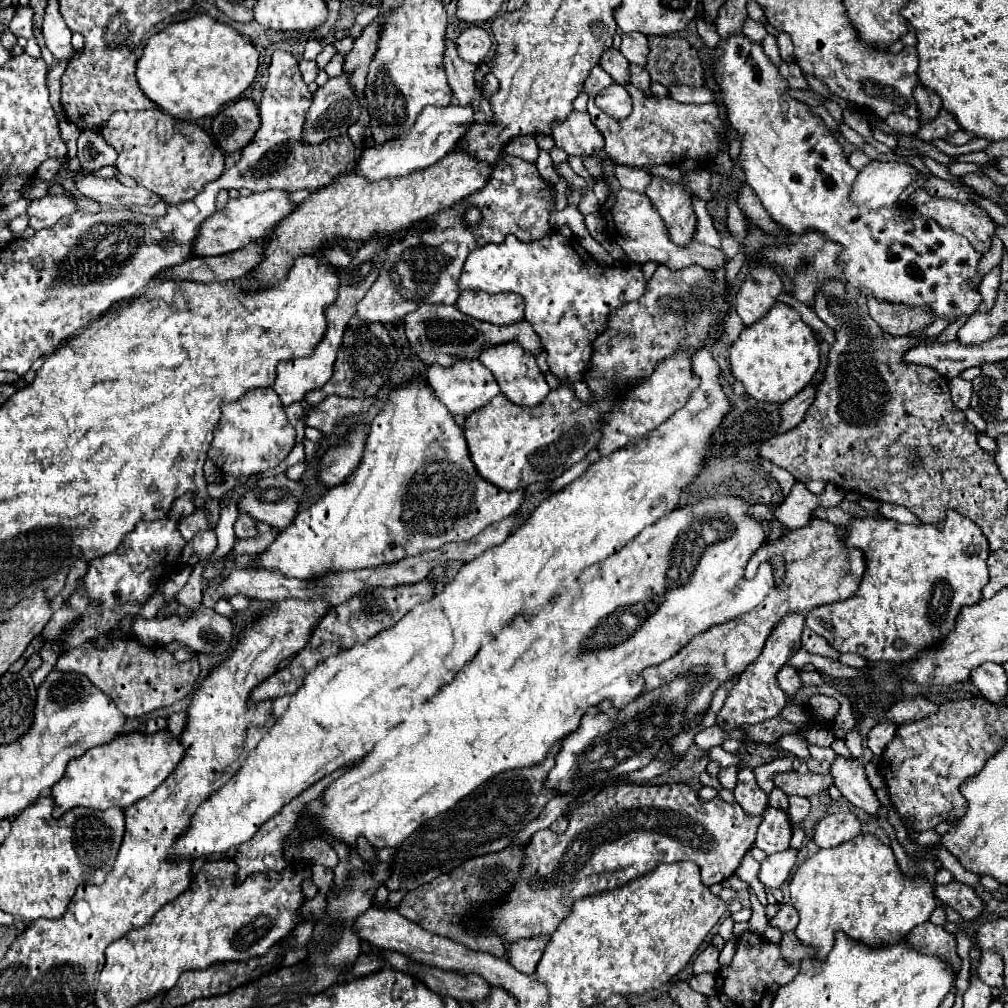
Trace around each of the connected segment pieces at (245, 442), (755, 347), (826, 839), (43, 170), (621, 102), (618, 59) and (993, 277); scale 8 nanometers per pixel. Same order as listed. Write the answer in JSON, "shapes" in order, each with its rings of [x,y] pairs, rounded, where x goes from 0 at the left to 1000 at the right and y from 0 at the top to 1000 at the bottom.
{"shapes":[[[[270,384],[248,386],[240,392],[240,396],[220,404],[220,414],[212,426],[212,438],[206,445],[206,453],[214,461],[220,457],[230,457],[232,461],[228,463],[236,471],[260,469],[280,459],[294,441],[292,424],[286,420],[280,404],[282,402]]],[[[768,301],[752,320],[736,328],[724,344],[726,372],[736,378],[740,390],[752,398],[782,398],[806,378],[812,362],[813,352],[808,328],[778,301]]],[[[825,807],[817,811],[808,826],[808,834],[815,842],[831,840],[839,834],[845,834],[855,826],[853,813],[847,811],[847,807]]],[[[67,154],[56,158],[47,158],[37,169],[38,177],[43,180],[51,179],[60,169],[61,165],[67,160]]],[[[595,92],[591,96],[591,106],[597,108],[601,114],[609,116],[609,118],[619,118],[621,114],[625,114],[627,110],[627,102],[625,102],[625,94],[619,92],[621,96],[601,96],[605,92]]],[[[603,49],[597,59],[595,59],[595,66],[599,66],[599,70],[617,86],[625,84],[625,63],[621,61],[621,57],[611,51],[611,49]]],[[[986,267],[980,273],[976,273],[976,277],[974,277],[972,285],[970,285],[970,289],[974,293],[974,305],[970,307],[972,311],[984,309],[984,305],[986,305],[986,297],[990,295],[990,283],[992,283],[990,281],[990,271],[992,271],[992,267]]]]}

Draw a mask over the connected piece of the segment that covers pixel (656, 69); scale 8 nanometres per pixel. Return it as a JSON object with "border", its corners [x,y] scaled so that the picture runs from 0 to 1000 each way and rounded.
{"border":[[[643,37],[643,72],[659,86],[698,86],[698,68],[692,51],[677,37]]]}

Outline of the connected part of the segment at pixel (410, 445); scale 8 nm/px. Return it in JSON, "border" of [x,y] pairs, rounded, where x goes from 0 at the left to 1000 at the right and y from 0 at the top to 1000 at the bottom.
{"border":[[[409,378],[403,384],[395,384],[393,388],[389,388],[387,398],[381,402],[381,406],[373,412],[373,416],[369,418],[367,424],[367,432],[363,436],[363,443],[361,443],[361,451],[357,461],[349,467],[349,471],[337,479],[335,483],[329,483],[325,487],[325,491],[317,493],[312,501],[308,501],[306,505],[298,507],[296,513],[292,515],[294,519],[290,519],[286,525],[282,525],[276,535],[258,551],[254,551],[252,555],[252,564],[266,564],[266,566],[278,566],[284,572],[294,572],[294,574],[308,574],[308,572],[315,572],[321,568],[335,568],[335,566],[349,566],[349,564],[363,564],[363,563],[373,563],[373,561],[381,561],[381,559],[391,559],[403,553],[409,553],[413,549],[421,549],[421,547],[429,547],[429,545],[437,545],[442,539],[448,537],[462,537],[468,535],[470,531],[474,531],[476,527],[480,527],[484,521],[508,511],[518,499],[520,499],[520,491],[522,491],[522,483],[514,483],[514,487],[498,487],[496,483],[490,483],[486,477],[480,477],[478,471],[472,469],[472,463],[466,455],[464,443],[462,443],[462,436],[458,426],[450,420],[450,414],[444,410],[442,404],[438,404],[438,400],[431,394],[429,386],[425,382],[421,382],[419,378]]]}

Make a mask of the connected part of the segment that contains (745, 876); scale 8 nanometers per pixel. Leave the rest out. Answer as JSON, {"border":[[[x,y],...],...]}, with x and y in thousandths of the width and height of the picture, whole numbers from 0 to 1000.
{"border":[[[740,846],[738,852],[736,852],[736,856],[734,856],[734,860],[732,860],[732,864],[730,864],[730,868],[736,874],[740,874],[744,878],[744,882],[750,886],[752,894],[756,898],[760,898],[760,882],[756,880],[756,874],[752,872],[752,860],[754,860],[754,856],[744,846]]]}

